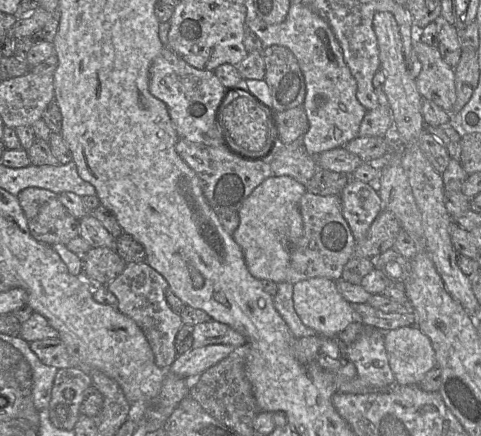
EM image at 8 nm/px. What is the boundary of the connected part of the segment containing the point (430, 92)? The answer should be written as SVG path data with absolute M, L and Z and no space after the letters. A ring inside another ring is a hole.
M413 34L413 50L421 62L421 72L416 78L419 93L448 113L456 102L454 68L442 58L438 47L432 47Z

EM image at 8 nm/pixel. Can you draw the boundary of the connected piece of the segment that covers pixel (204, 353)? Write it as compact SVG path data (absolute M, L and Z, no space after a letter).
M210 344L177 355L167 371L182 378L201 375L205 370L226 358L236 347L227 344Z

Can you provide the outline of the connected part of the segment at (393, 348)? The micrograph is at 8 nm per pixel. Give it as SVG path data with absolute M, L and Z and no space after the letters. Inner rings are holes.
M405 326L385 333L385 348L399 385L418 385L437 363L430 338L417 326Z

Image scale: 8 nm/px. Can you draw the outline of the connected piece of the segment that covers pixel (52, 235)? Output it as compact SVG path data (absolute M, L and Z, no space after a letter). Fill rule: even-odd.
M30 187L21 191L17 198L35 240L47 245L66 245L80 236L79 220L61 203L58 194Z

